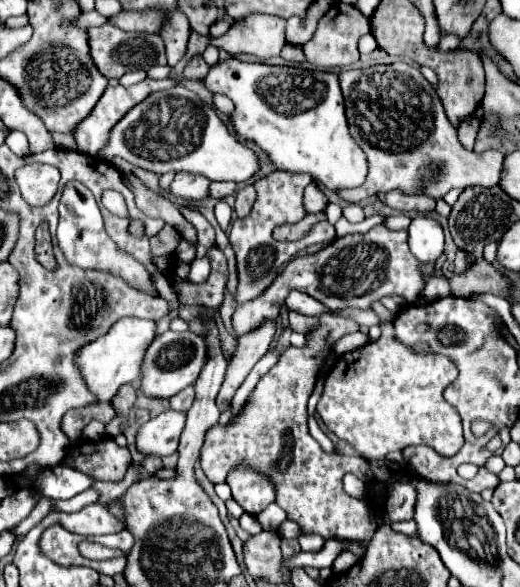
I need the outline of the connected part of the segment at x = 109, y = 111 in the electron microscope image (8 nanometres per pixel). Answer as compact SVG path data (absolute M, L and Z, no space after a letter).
M145 79L133 87L109 85L103 97L99 99L97 107L93 107L93 113L89 115L89 119L85 119L81 127L77 127L77 139L75 139L77 151L89 157L95 157L95 153L107 143L109 127L113 127L113 123L117 123L117 119L121 119L121 115L125 115L129 107L133 107L137 101L145 99L147 95L161 89L169 89L173 85L175 85L173 79L163 79L163 81Z

